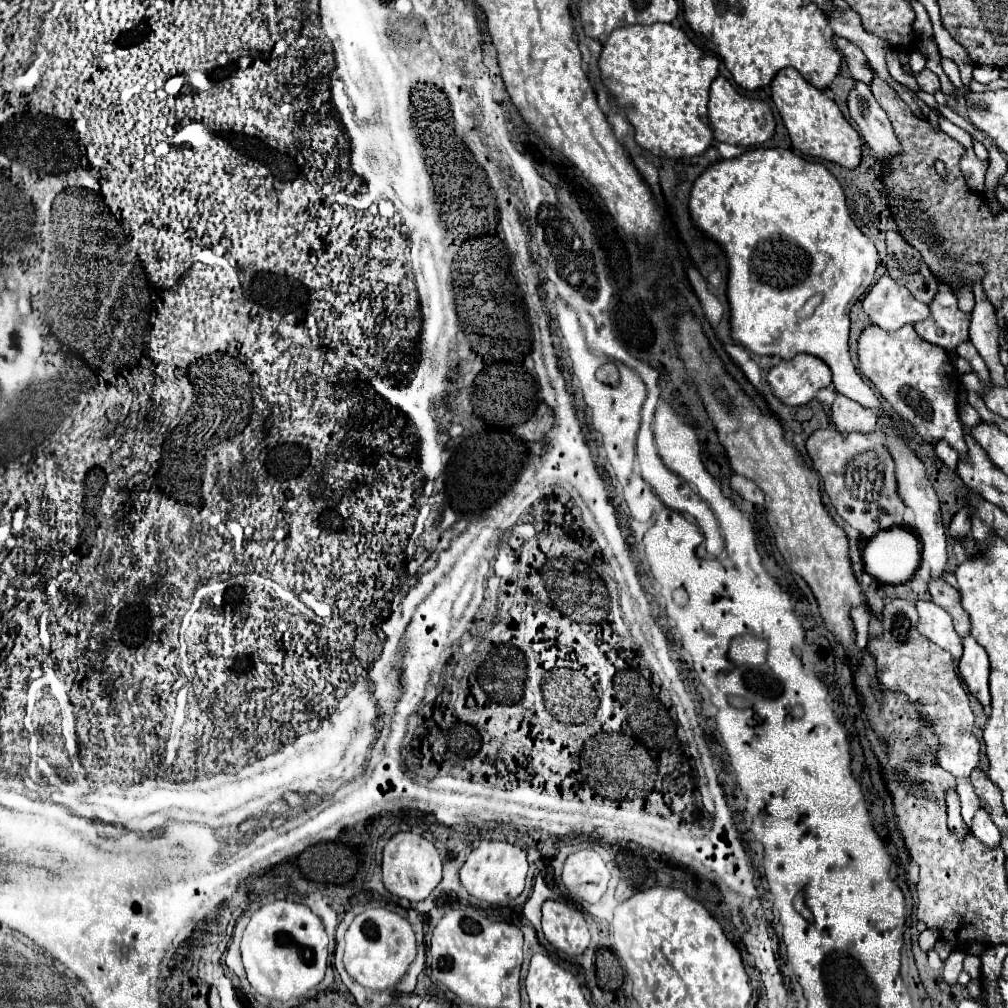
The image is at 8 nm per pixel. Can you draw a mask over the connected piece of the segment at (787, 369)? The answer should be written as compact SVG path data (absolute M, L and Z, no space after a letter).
M795 355L791 361L775 365L769 371L767 381L785 405L797 407L809 403L819 389L831 385L831 371L819 357Z

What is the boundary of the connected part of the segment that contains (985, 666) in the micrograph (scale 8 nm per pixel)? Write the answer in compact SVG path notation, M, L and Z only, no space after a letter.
M969 635L963 639L963 657L959 661L959 677L967 691L989 713L989 659L985 649Z

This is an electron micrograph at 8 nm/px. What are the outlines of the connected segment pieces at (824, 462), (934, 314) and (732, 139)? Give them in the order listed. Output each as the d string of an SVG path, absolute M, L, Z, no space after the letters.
M819 429L815 431L809 439L807 439L807 453L813 461L815 471L819 473L825 493L831 499L831 505L835 507L835 511L853 527L857 529L861 535L871 537L881 529L891 529L897 525L903 525L903 511L905 511L905 503L903 499L899 499L897 493L897 483L895 483L895 463L891 459L891 453L887 451L887 447L863 433L849 433L849 435L841 435L837 429Z
M939 283L939 293L929 309L931 317L913 325L925 341L943 347L945 351L955 351L961 341L969 339L967 331L971 315L959 311L957 297L945 283Z
M719 75L711 83L711 99L709 99L709 121L715 133L717 141L737 145L737 147L755 147L765 141L769 141L775 133L775 119L771 113L771 107L765 101L749 99L723 77Z

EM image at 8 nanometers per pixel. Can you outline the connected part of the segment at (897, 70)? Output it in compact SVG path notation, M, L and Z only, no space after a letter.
M889 51L889 53L887 53L887 69L889 69L891 77L893 77L897 83L901 83L901 85L909 87L911 91L919 91L919 85L917 85L915 77L913 77L913 75L909 75L909 73L903 69L903 65L899 63L897 51Z

